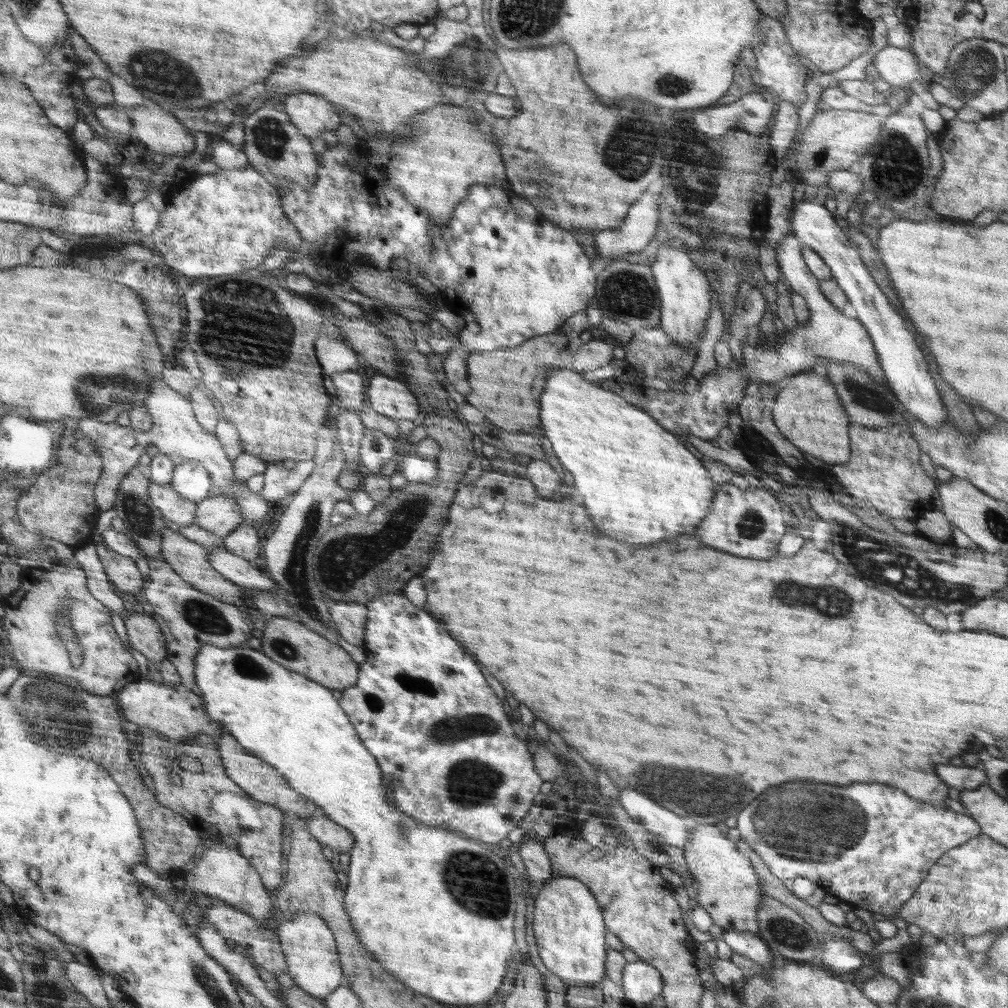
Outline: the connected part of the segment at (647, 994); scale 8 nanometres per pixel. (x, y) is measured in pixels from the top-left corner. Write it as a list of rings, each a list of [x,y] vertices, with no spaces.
[[[638,959],[624,966],[622,972],[622,988],[626,1003],[634,1007],[648,1006],[662,992],[662,975],[650,963]]]

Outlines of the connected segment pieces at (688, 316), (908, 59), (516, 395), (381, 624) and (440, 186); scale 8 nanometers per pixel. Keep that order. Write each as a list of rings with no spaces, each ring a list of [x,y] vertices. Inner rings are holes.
[[[667,246],[662,247],[655,256],[655,261],[651,264],[655,284],[658,288],[661,300],[661,324],[662,328],[668,333],[668,337],[676,345],[692,345],[692,341],[703,335],[705,323],[710,317],[710,309],[713,304],[710,296],[710,284],[704,272],[700,272],[694,262],[688,258],[686,252],[682,252],[682,247]]]
[[[887,46],[876,52],[873,65],[880,78],[884,78],[896,92],[910,87],[914,82],[925,82],[929,78],[916,54],[907,48]]]
[[[560,331],[540,335],[521,345],[495,351],[472,352],[467,359],[468,383],[472,392],[466,399],[485,414],[486,420],[512,434],[539,434],[542,429],[542,393],[550,366],[565,368],[560,352],[568,348],[568,338]]]
[[[384,594],[366,605],[366,661],[361,665],[358,684],[341,691],[345,713],[354,718],[358,734],[366,738],[366,749],[382,762],[386,782],[390,782],[402,811],[414,821],[460,831],[496,846],[526,816],[542,786],[526,742],[516,738],[502,702],[486,684],[474,658],[466,656],[444,624],[410,602],[405,594]]]
[[[438,108],[430,110],[430,114],[422,114],[418,118],[418,134],[416,140],[402,140],[402,136],[394,141],[394,146],[390,149],[390,164],[387,164],[388,175],[391,182],[402,192],[402,196],[416,208],[424,208],[434,226],[444,228],[453,218],[453,213],[462,200],[469,194],[470,186],[492,185],[504,186],[506,184],[506,174],[504,174],[504,164],[500,160],[497,144],[492,144],[490,136],[484,136],[479,126],[468,124],[468,120],[474,114],[464,110],[464,108]]]

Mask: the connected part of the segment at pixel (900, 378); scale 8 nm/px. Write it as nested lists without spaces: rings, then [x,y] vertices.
[[[803,198],[797,204],[792,204],[790,225],[794,229],[794,236],[822,257],[832,273],[832,278],[836,279],[838,286],[846,293],[856,310],[858,321],[866,327],[873,339],[886,382],[899,403],[928,427],[940,427],[944,421],[948,421],[948,411],[942,402],[941,391],[938,390],[934,378],[928,374],[928,362],[924,360],[912,332],[906,328],[902,316],[888,304],[888,298],[876,286],[874,277],[860,260],[861,256],[858,256],[854,246],[850,246],[850,240],[836,221],[832,220],[828,209],[816,199]]]

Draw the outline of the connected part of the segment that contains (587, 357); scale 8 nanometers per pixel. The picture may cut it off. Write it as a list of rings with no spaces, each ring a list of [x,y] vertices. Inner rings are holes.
[[[596,338],[582,344],[572,356],[573,370],[587,373],[606,366],[614,358],[613,348],[608,343]]]

